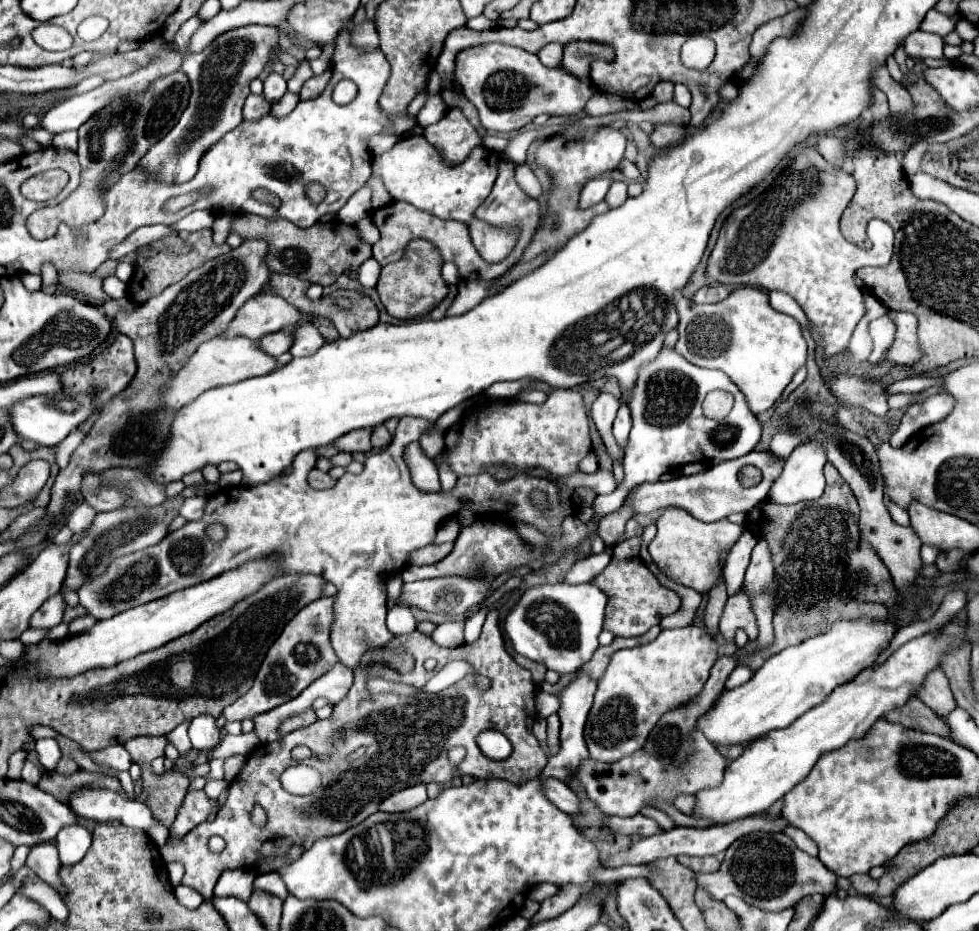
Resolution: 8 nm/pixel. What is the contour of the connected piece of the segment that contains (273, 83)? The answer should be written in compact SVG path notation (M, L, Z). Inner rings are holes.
M271 73L265 81L263 81L265 89L263 89L263 95L267 97L269 103L275 103L281 99L281 95L287 91L287 81L283 79L283 75L279 73Z

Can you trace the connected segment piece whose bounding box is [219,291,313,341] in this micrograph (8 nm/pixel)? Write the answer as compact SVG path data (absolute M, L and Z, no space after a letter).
M257 293L249 301L243 303L235 321L227 327L227 333L219 337L251 337L253 341L261 339L267 333L275 333L283 327L289 327L297 321L311 321L311 315L303 315L295 307L291 307L285 299L269 293Z

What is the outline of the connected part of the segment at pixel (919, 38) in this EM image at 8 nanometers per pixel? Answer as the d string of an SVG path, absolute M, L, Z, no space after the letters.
M915 31L915 33L905 37L903 49L913 59L919 59L919 57L939 59L939 57L943 57L943 39L935 33Z

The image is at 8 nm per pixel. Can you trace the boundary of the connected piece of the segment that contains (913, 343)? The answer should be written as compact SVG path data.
M889 311L887 313L891 321L895 323L895 341L891 343L889 351L883 359L895 361L897 365L913 365L921 357L921 349L917 345L917 319L913 313L901 313L901 311Z

